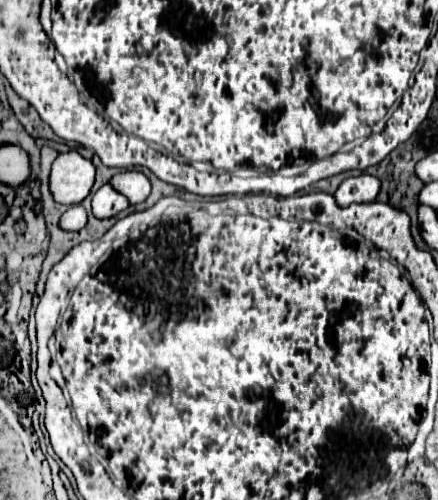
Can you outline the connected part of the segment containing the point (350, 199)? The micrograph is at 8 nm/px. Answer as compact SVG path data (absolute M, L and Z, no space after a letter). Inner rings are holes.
M358 175L342 181L338 191L334 193L334 199L338 207L348 207L352 203L370 203L376 199L380 191L380 181L372 175Z

